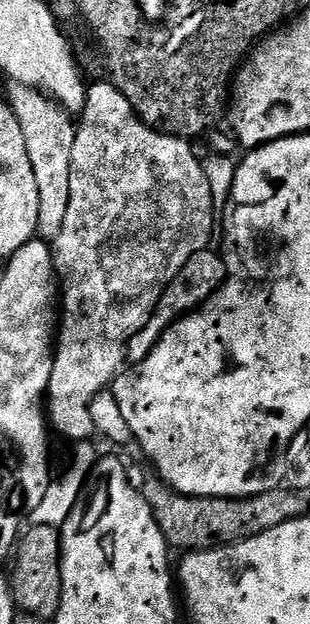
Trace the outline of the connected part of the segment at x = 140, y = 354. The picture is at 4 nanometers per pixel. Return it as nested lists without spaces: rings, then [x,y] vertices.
[[[206,249],[195,253],[187,261],[187,265],[182,269],[181,274],[170,283],[163,293],[163,297],[159,301],[157,311],[151,317],[151,321],[147,321],[147,325],[143,325],[143,329],[139,329],[139,333],[135,333],[135,337],[131,337],[129,347],[125,350],[126,360],[133,365],[142,363],[157,347],[157,343],[161,340],[161,334],[173,323],[176,323],[177,320],[183,318],[184,315],[198,310],[204,305],[220,289],[224,281],[225,263],[222,262],[221,256],[216,250]]]

